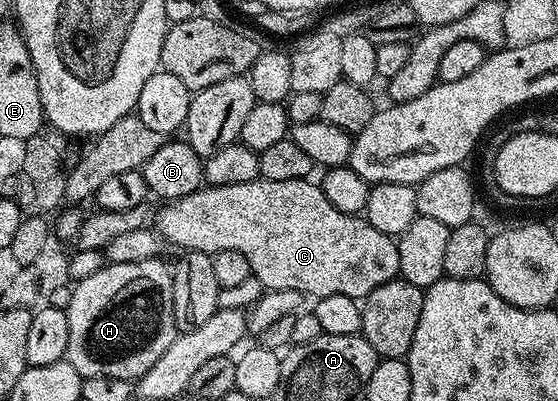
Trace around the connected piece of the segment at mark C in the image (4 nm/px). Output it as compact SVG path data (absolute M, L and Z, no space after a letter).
M254 178L249 184L204 185L189 196L170 199L153 218L164 243L180 246L180 251L196 250L206 254L217 252L241 252L249 260L249 268L264 290L293 288L305 296L312 294L318 300L325 296L349 296L360 300L373 288L393 280L399 274L399 244L392 235L377 232L366 217L337 212L329 200L325 200L322 185L301 180L265 180Z

